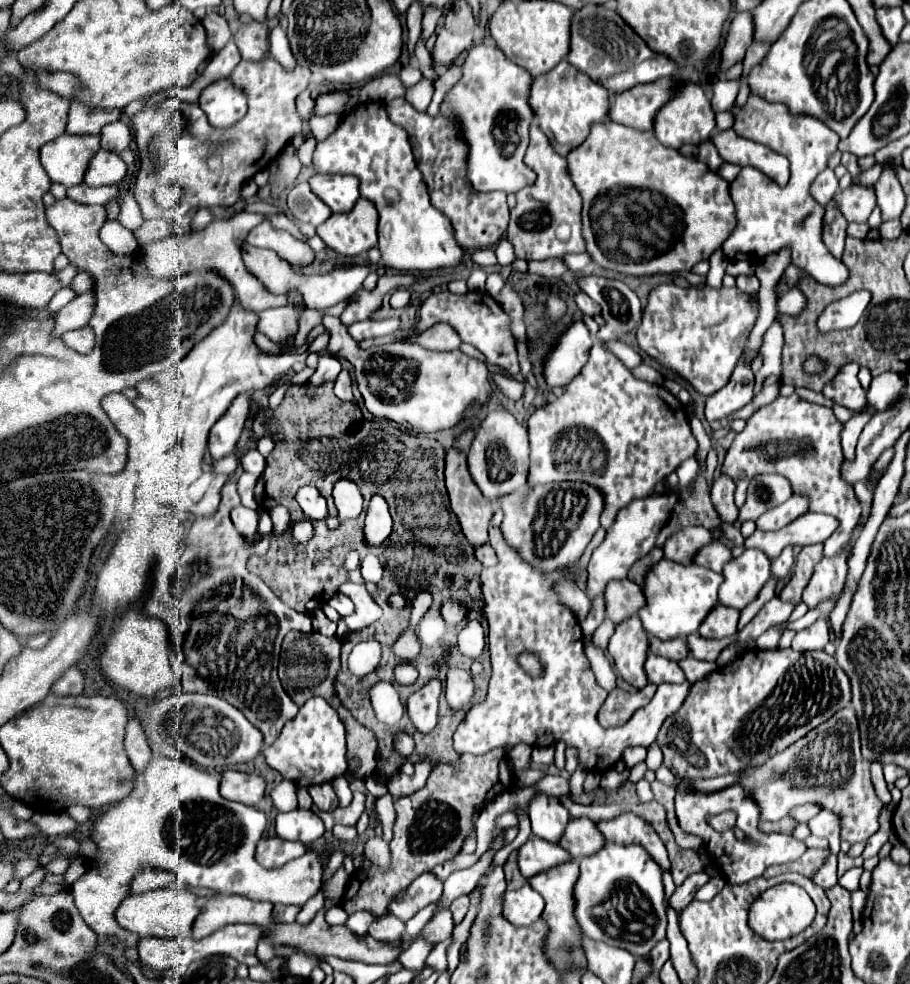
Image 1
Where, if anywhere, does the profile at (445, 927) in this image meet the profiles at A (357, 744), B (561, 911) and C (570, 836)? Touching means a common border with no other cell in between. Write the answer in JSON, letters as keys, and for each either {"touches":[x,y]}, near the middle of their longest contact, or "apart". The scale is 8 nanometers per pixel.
{"A":"apart","B":"apart","C":"apart"}

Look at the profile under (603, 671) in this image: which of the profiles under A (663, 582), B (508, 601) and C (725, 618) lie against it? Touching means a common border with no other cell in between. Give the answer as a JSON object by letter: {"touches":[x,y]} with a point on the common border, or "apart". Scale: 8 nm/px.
{"A":"apart","B":{"touches":[592,667]},"C":"apart"}

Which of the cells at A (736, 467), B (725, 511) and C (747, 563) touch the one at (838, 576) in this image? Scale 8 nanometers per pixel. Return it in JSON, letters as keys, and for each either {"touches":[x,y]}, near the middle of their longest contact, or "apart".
{"A":{"touches":[837,552]},"B":"apart","C":"apart"}

